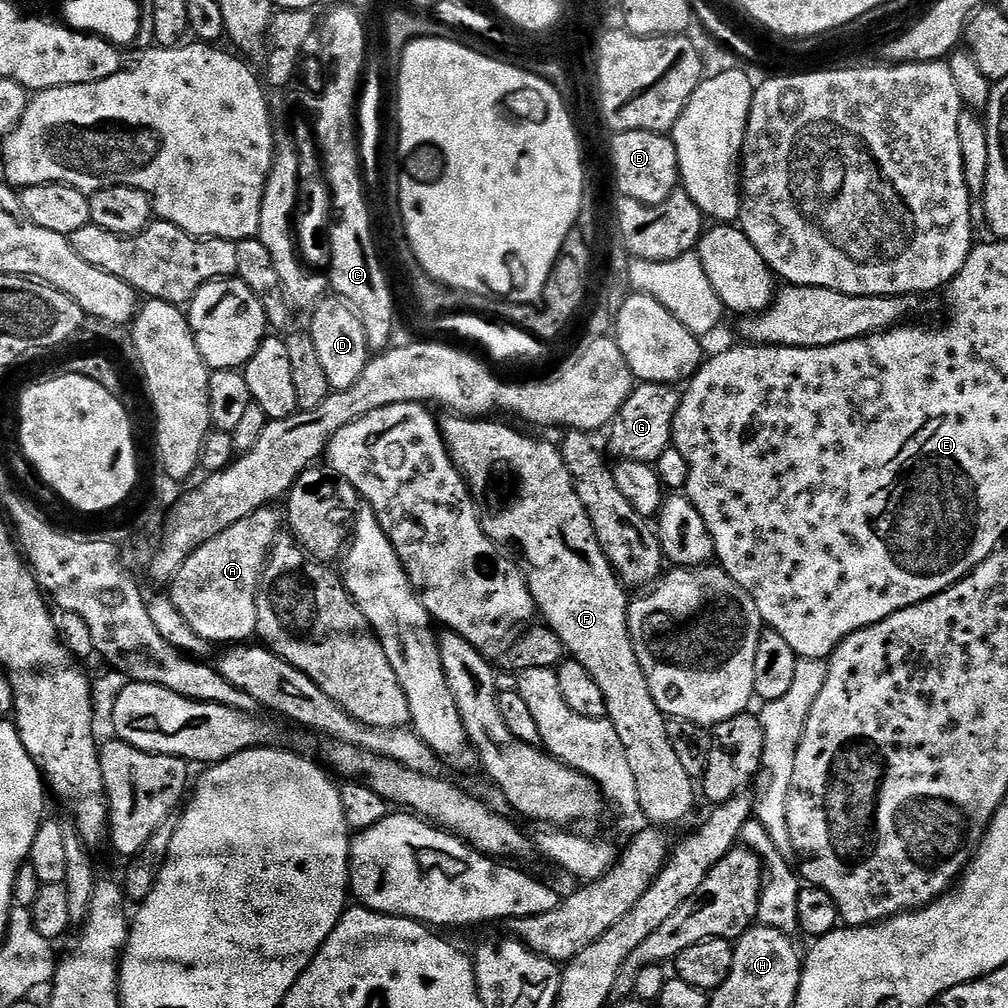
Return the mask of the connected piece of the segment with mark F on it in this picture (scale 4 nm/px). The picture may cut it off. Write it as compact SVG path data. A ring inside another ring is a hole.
M492 418L451 419L452 420L441 419L439 421L440 432L444 435L444 445L448 448L448 453L454 462L454 466L460 469L460 472L464 476L464 480L468 484L469 492L472 493L473 497L475 497L483 507L485 504L485 506L489 508L489 512L487 513L485 511L482 516L484 533L487 534L492 541L500 545L501 549L507 550L509 553L515 554L518 557L519 563L524 569L524 577L528 580L528 589L536 603L537 613L539 613L541 617L544 615L545 618L548 619L545 620L547 627L552 628L554 634L558 634L558 638L564 643L565 649L567 649L575 659L579 660L582 666L588 668L590 678L594 678L594 682L598 682L598 690L604 692L608 716L612 721L614 730L620 732L622 746L626 746L626 754L630 758L630 771L634 774L634 783L638 785L638 806L640 807L642 816L645 816L645 818L648 819L645 821L651 822L655 827L672 830L672 827L674 827L675 824L682 823L692 812L692 784L694 784L694 777L690 774L686 774L682 770L682 761L674 754L674 746L670 746L668 735L666 734L668 720L662 715L658 702L652 700L650 682L646 682L642 666L636 660L634 646L628 639L629 597L620 596L622 585L619 579L614 578L611 566L608 565L604 559L604 551L597 545L594 526L588 522L586 510L580 507L578 494L572 490L570 470L564 468L562 454L558 451L555 443L540 444L540 440L536 436L516 436L514 429L499 428L494 422L495 419Z

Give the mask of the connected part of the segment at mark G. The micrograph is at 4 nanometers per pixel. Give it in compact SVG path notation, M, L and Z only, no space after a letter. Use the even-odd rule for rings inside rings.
M637 383L630 398L622 402L622 410L618 410L618 414L612 419L607 433L607 451L612 451L617 461L629 460L655 465L656 460L662 458L668 448L673 447L672 427L678 414L681 395L681 389L670 384Z

